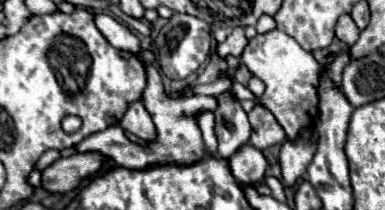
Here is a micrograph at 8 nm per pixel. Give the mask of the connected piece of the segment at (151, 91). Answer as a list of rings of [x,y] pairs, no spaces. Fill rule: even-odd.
[[[148,66],[146,74],[148,74],[148,78],[146,78],[146,88],[144,88],[142,101],[156,127],[156,140],[146,144],[146,146],[138,146],[138,144],[130,142],[128,138],[124,138],[124,134],[120,134],[118,124],[114,124],[102,132],[94,132],[94,134],[86,136],[76,146],[78,152],[98,152],[98,154],[114,160],[120,166],[136,168],[136,170],[142,170],[146,166],[156,166],[158,162],[194,162],[194,158],[202,158],[202,154],[206,154],[202,148],[204,144],[202,144],[200,128],[196,124],[196,116],[202,110],[210,110],[210,112],[216,110],[218,100],[214,96],[190,96],[190,98],[172,100],[164,94],[162,78],[160,78],[158,70],[154,66]]]

